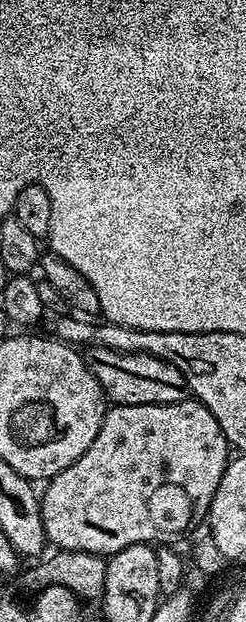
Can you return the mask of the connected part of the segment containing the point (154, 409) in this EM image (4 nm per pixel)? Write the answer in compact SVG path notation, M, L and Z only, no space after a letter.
M187 397L184 402L158 402L157 404L141 404L140 406L112 405L103 415L103 423L89 448L69 468L57 472L46 483L47 486L41 490L39 507L41 508L41 520L47 533L47 541L59 550L76 550L86 554L97 554L100 556L110 556L121 552L130 546L140 544L171 544L174 538L179 538L194 522L199 522L208 517L211 509L211 501L217 492L217 484L221 484L221 476L225 472L229 461L229 443L221 432L221 424L213 420L213 412L205 408L194 397Z

